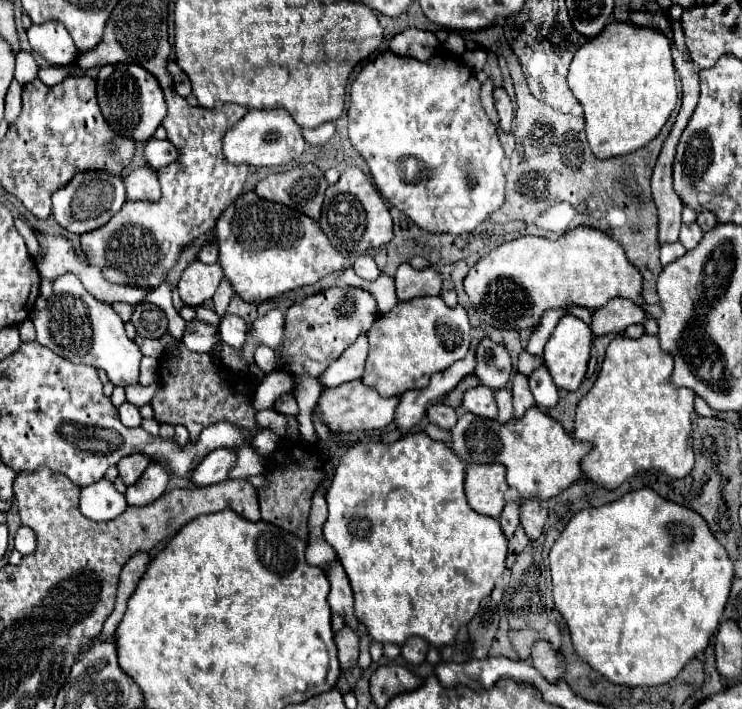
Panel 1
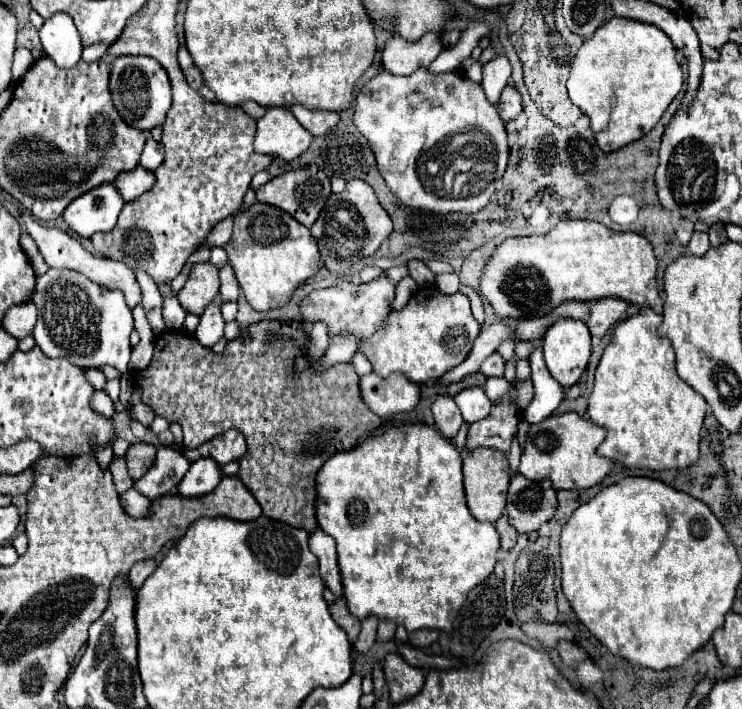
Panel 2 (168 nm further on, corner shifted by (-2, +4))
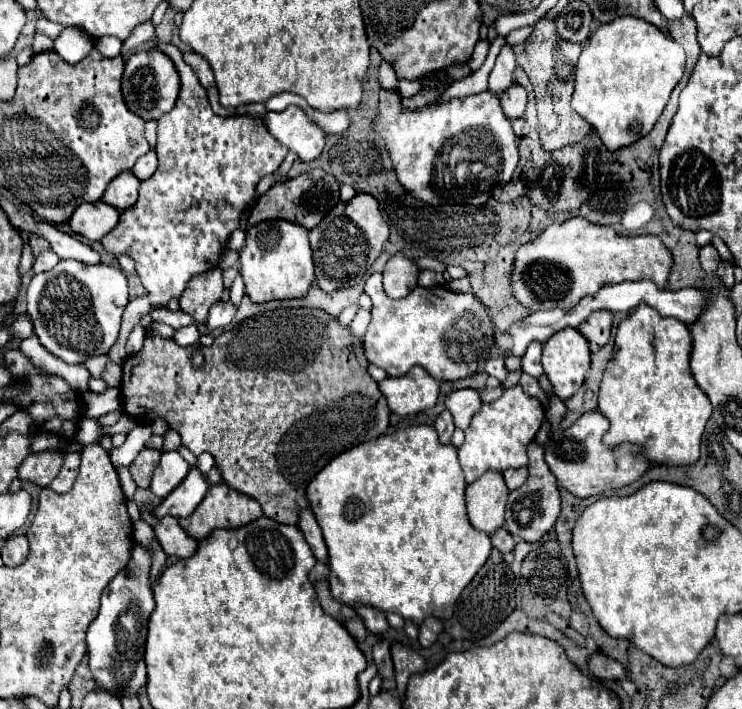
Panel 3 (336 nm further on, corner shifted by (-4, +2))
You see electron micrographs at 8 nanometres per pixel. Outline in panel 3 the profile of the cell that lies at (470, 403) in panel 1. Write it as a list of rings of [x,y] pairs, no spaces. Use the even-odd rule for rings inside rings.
[[[459,389],[455,393],[451,393],[447,399],[445,399],[445,405],[447,409],[453,413],[453,419],[455,419],[455,425],[459,429],[467,429],[475,411],[481,409],[483,401],[479,397],[479,391],[477,389]]]

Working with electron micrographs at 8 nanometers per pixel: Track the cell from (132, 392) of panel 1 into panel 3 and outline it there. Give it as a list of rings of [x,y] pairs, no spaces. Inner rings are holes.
[[[99,355],[99,357],[89,357],[87,361],[85,361],[85,367],[89,369],[89,373],[95,377],[95,379],[101,379],[101,375],[103,375],[103,367],[107,367],[107,363],[109,363],[109,357],[107,355]]]

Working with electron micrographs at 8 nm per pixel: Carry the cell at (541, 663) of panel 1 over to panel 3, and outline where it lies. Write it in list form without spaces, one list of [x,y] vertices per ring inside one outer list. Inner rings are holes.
[[[593,653],[587,661],[589,671],[597,677],[597,679],[627,679],[625,669],[611,657],[605,657],[601,653]]]

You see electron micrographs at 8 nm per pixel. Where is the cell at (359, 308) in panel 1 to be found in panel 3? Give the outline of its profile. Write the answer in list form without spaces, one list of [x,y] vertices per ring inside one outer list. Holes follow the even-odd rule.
[[[395,255],[383,269],[383,289],[387,297],[397,299],[409,295],[417,287],[419,269],[415,263],[403,255]]]

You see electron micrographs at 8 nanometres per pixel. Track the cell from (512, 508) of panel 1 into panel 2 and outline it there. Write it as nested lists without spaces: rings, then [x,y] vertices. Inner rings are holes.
[[[505,515],[495,521],[495,529],[497,529],[499,537],[501,537],[501,549],[503,549],[503,551],[513,549],[515,543],[517,543],[517,531],[509,525],[509,521],[505,519]]]

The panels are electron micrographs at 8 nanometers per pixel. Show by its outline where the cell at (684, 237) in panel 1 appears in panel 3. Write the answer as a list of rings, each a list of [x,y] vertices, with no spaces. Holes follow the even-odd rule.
[[[703,245],[699,247],[699,261],[701,261],[701,267],[705,269],[705,273],[715,273],[717,269],[717,263],[719,263],[719,253],[713,245]]]

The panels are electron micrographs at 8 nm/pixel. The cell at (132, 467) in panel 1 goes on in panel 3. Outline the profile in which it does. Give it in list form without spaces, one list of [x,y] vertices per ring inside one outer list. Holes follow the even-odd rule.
[[[143,449],[135,457],[135,461],[129,465],[129,469],[131,469],[133,481],[137,483],[137,487],[143,487],[143,489],[149,487],[151,475],[153,475],[155,467],[159,465],[159,459],[161,459],[161,451],[157,451],[157,449]]]

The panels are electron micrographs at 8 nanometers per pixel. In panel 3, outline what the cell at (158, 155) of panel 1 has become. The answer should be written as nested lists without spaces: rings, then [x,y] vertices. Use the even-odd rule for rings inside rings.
[[[149,151],[147,155],[143,155],[143,159],[139,159],[139,163],[135,163],[133,175],[137,175],[139,179],[147,179],[155,173],[155,169],[157,169],[157,153]]]

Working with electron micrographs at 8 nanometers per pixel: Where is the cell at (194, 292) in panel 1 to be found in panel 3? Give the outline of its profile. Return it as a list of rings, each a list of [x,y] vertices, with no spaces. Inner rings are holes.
[[[209,269],[201,275],[195,275],[189,279],[187,289],[183,291],[179,303],[185,313],[189,313],[197,323],[207,321],[207,311],[213,303],[221,299],[223,281],[221,281],[221,269]]]

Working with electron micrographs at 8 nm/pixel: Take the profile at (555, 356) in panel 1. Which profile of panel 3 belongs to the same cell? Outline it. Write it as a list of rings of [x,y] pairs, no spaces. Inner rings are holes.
[[[573,327],[555,333],[543,345],[543,367],[547,379],[555,387],[555,395],[563,401],[573,397],[583,385],[591,363],[589,341]]]

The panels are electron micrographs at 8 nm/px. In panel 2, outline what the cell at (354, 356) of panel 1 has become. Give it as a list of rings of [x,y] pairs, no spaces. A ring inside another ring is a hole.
[[[355,353],[355,357],[351,359],[351,363],[355,365],[355,369],[357,369],[357,373],[359,375],[367,375],[367,373],[371,373],[373,369],[371,369],[371,365],[369,365],[369,361],[367,361],[367,357],[363,355],[363,353]]]

